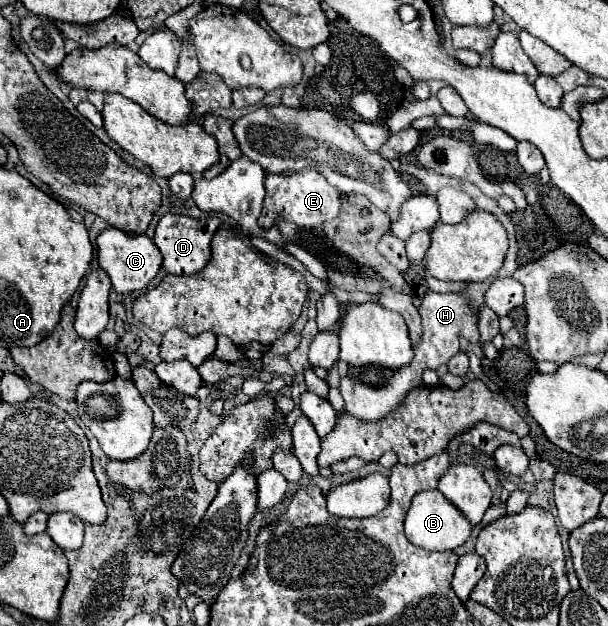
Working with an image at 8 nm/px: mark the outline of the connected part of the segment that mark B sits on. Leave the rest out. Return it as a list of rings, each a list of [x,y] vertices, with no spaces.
[[[426,490],[420,492],[412,498],[412,506],[406,514],[406,522],[404,522],[404,532],[406,538],[416,544],[418,548],[424,550],[454,550],[458,546],[462,546],[470,534],[472,534],[474,524],[468,522],[468,518],[464,518],[464,514],[460,514],[460,510],[456,510],[456,506],[452,506],[452,502],[448,502],[440,490]]]

